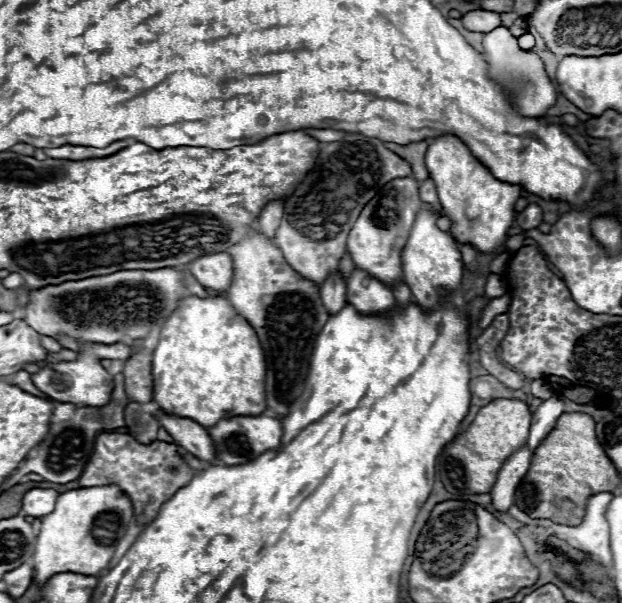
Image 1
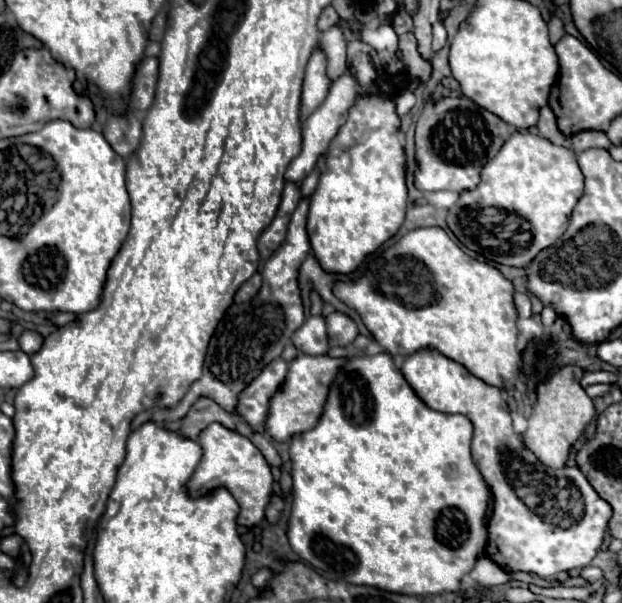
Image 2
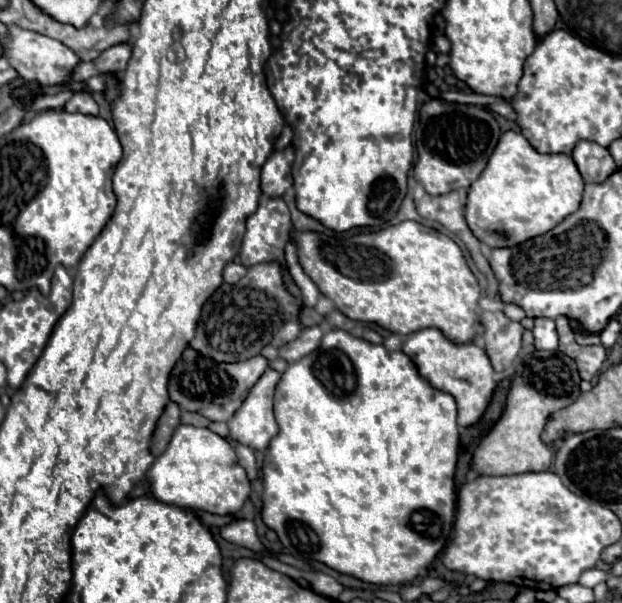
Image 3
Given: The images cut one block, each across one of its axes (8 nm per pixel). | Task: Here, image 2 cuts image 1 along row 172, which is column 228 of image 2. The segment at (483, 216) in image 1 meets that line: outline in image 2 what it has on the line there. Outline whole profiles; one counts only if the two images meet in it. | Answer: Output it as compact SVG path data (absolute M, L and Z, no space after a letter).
M222 424L206 426L198 436L198 444L202 446L202 460L186 484L188 496L206 496L216 488L226 488L242 510L236 522L240 526L256 526L264 518L264 508L270 502L274 482L262 452L248 438L224 428Z

